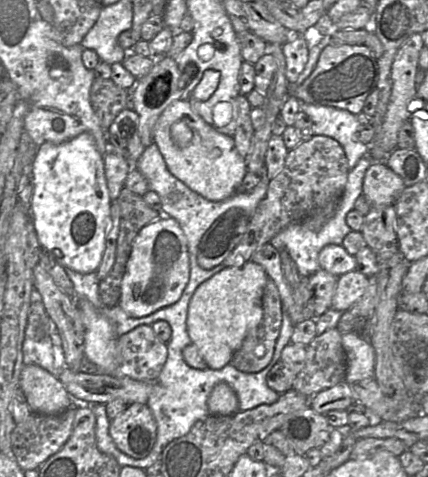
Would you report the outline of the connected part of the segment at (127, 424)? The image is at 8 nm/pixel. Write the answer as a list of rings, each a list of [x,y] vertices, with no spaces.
[[[133,403],[111,420],[109,434],[120,451],[143,459],[155,445],[157,423],[147,404]]]

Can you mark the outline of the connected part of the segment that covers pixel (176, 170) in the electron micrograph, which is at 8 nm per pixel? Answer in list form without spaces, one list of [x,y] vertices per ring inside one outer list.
[[[187,99],[174,101],[161,113],[153,128],[153,142],[158,146],[170,173],[210,201],[223,201],[233,196],[248,171],[246,159],[238,153],[234,138],[206,123]]]

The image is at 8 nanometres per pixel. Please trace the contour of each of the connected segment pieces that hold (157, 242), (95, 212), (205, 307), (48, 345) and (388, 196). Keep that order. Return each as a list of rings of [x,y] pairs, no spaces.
[[[159,217],[143,226],[132,241],[118,305],[127,315],[135,318],[170,306],[180,298],[189,274],[188,243],[183,230],[174,218]]]
[[[83,132],[60,144],[45,142],[38,147],[31,177],[31,214],[40,246],[51,252],[63,268],[80,273],[95,272],[102,259],[105,237],[109,229],[111,199],[104,173],[104,156],[98,151],[94,137],[88,132]]]
[[[247,261],[241,266],[226,267],[201,283],[193,293],[187,312],[187,332],[210,369],[230,363],[248,333],[263,318],[262,297],[269,277],[264,268]]]
[[[33,288],[22,344],[23,364],[38,365],[58,378],[59,372],[53,363],[52,339],[49,336],[57,333],[54,324],[45,310],[41,295]]]
[[[372,163],[363,180],[363,195],[371,207],[394,205],[406,187],[402,178],[385,163]]]

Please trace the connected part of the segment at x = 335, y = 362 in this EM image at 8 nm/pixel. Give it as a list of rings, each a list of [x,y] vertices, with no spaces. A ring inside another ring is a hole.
[[[337,328],[317,335],[306,347],[306,363],[296,375],[293,390],[308,397],[344,381],[347,360]]]

